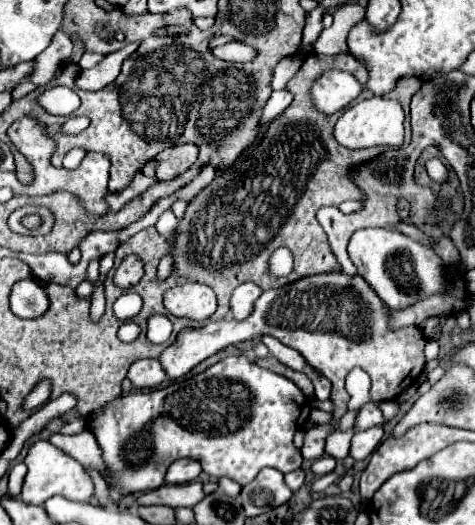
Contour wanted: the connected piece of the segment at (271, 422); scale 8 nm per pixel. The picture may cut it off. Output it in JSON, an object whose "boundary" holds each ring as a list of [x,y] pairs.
{"boundary":[[[239,355],[239,357],[227,357],[227,359],[219,361],[219,363],[215,363],[213,367],[209,367],[207,371],[203,371],[203,373],[191,377],[191,379],[175,381],[173,385],[169,385],[169,387],[165,387],[165,389],[147,391],[147,393],[127,393],[127,395],[121,395],[119,399],[107,403],[105,407],[101,407],[99,411],[95,411],[95,413],[91,415],[91,433],[95,435],[97,445],[101,447],[101,453],[103,453],[101,457],[103,457],[103,461],[105,461],[105,469],[107,469],[107,475],[109,475],[109,499],[111,499],[113,503],[119,503],[123,497],[127,497],[127,495],[131,495],[131,493],[137,493],[137,491],[151,491],[151,489],[155,489],[155,487],[165,485],[165,473],[167,473],[169,465],[171,465],[175,459],[181,459],[181,457],[197,459],[207,475],[235,479],[241,487],[247,485],[247,483],[251,483],[263,467],[275,467],[275,469],[279,469],[281,473],[295,471],[295,469],[301,467],[303,457],[301,457],[299,449],[295,449],[295,445],[293,445],[293,435],[301,429],[303,421],[307,423],[309,411],[311,411],[309,399],[303,395],[303,391],[301,391],[293,381],[289,381],[289,379],[283,377],[283,375],[277,375],[277,373],[271,373],[271,371],[267,371],[267,369],[261,369],[261,367],[257,367],[255,363],[251,363],[245,355]]]}

